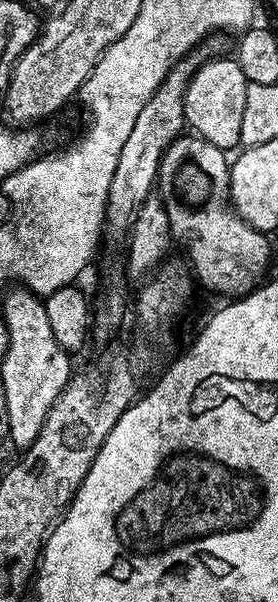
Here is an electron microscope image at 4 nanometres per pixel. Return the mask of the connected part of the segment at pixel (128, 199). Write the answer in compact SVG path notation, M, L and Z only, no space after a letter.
M193 51L182 58L166 75L166 79L158 83L158 91L154 91L146 107L142 107L134 128L130 130L130 136L122 146L122 155L118 155L118 167L114 167L114 177L110 179L106 208L107 224L112 224L116 229L124 231L131 226L138 207L153 192L162 155L170 147L170 143L174 143L185 132L184 100L188 84L202 64L202 57L198 54L199 52Z

